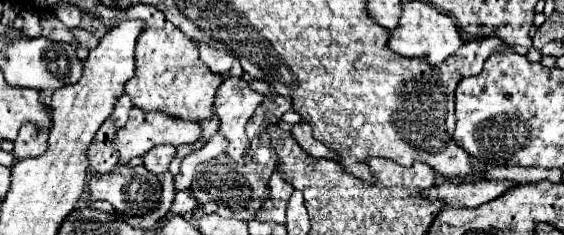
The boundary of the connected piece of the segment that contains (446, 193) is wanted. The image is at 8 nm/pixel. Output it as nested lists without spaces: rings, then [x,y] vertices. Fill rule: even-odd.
[[[469,181],[469,183],[459,183],[459,185],[443,183],[443,185],[427,189],[421,195],[427,199],[441,199],[455,207],[479,207],[499,197],[501,193],[505,193],[509,185],[513,187],[515,181]]]

